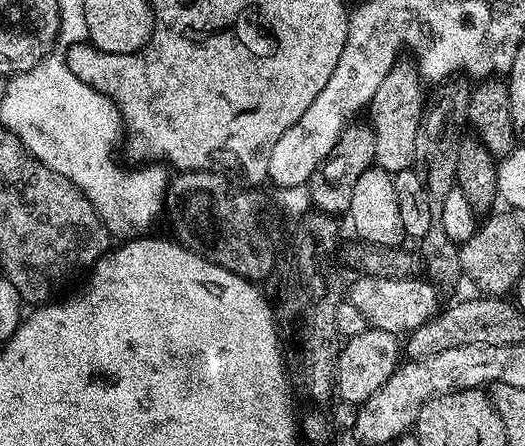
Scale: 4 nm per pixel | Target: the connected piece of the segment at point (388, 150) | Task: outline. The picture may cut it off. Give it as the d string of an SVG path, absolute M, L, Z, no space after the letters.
M420 77L401 78L398 82L382 81L379 92L375 92L368 114L373 116L371 125L375 136L374 163L388 174L395 175L414 165L415 136L421 126L423 117L423 101L421 102Z

